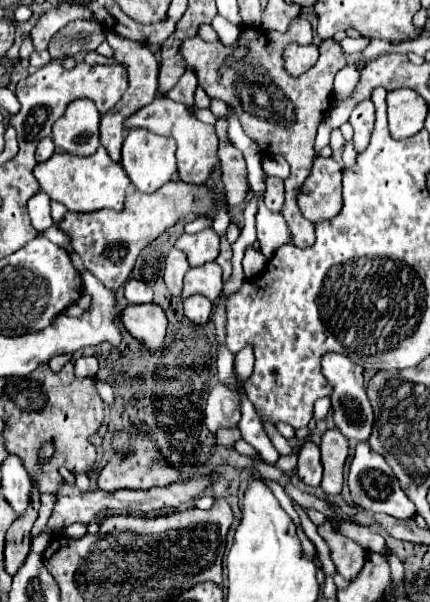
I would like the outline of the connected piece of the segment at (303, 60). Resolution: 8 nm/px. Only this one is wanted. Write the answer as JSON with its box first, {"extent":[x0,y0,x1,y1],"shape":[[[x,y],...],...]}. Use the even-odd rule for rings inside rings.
{"extent":[284,42,318,76],"shape":[[[290,42],[284,50],[284,70],[290,72],[290,76],[304,74],[310,70],[318,60],[318,46],[300,46]]]}

